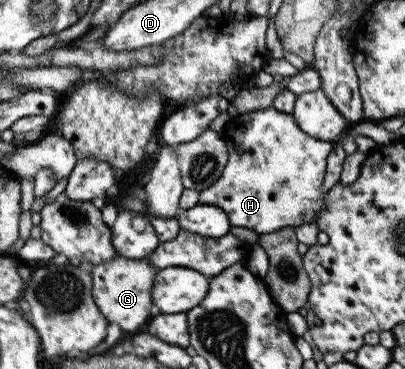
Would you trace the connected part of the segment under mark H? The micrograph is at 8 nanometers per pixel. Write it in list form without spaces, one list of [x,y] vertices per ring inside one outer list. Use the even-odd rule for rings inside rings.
[[[273,107],[247,115],[237,114],[225,125],[223,139],[227,143],[229,159],[221,177],[211,187],[200,191],[201,204],[220,207],[228,215],[231,226],[247,228],[258,234],[317,222],[325,207],[323,182],[327,159],[333,151],[334,142],[321,141],[307,135],[299,129],[293,115],[276,111]]]

